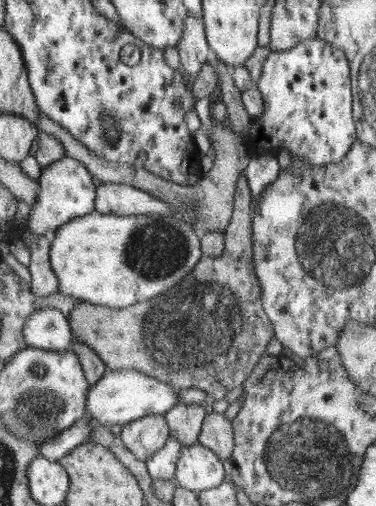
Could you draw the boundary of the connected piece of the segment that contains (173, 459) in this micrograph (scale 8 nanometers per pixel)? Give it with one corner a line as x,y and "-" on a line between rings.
171,434
164,448
146,462
151,478
174,480
183,447
185,446
182,446
182,441
176,435

